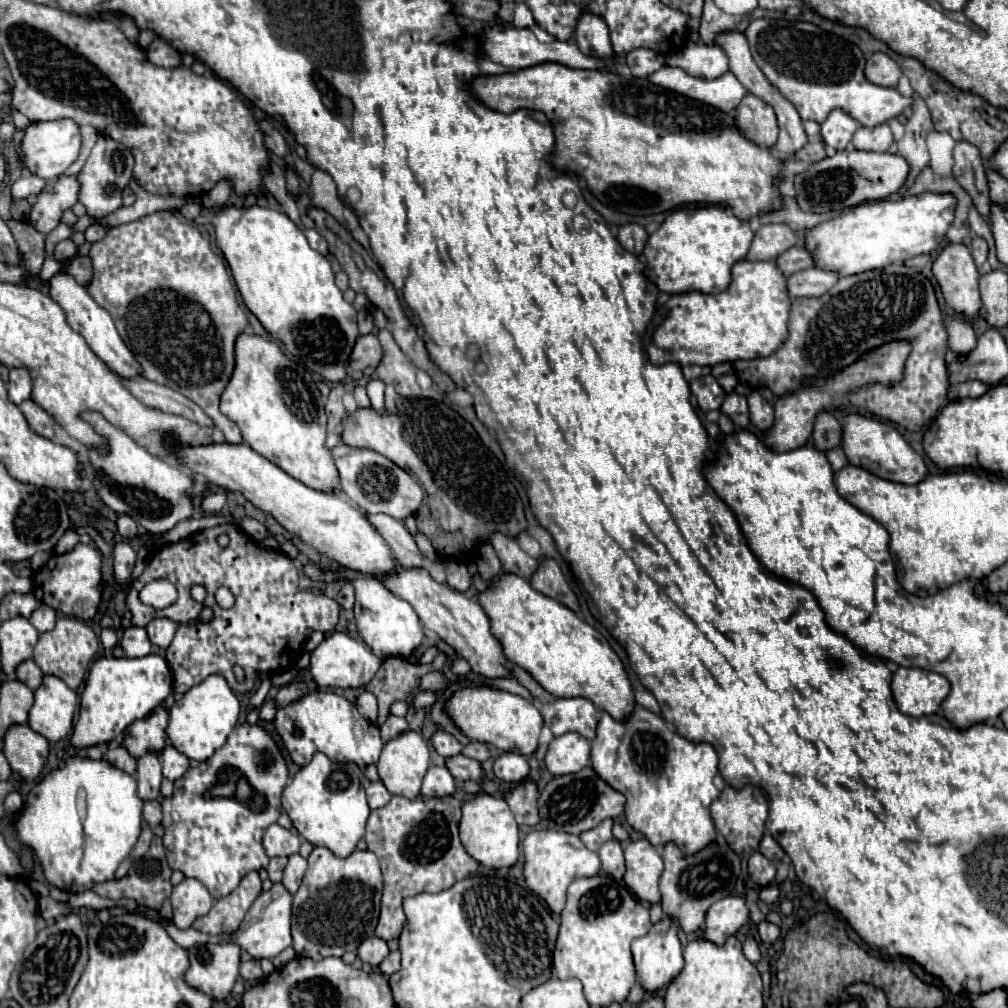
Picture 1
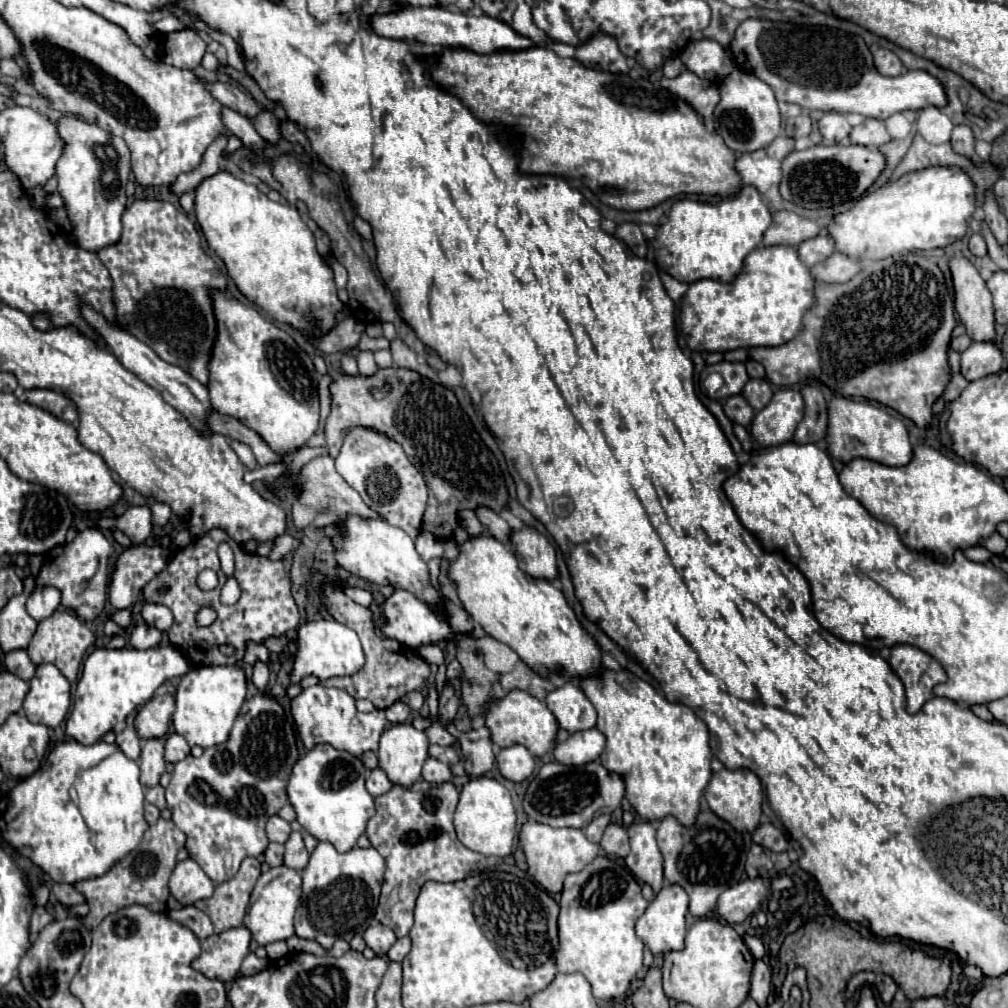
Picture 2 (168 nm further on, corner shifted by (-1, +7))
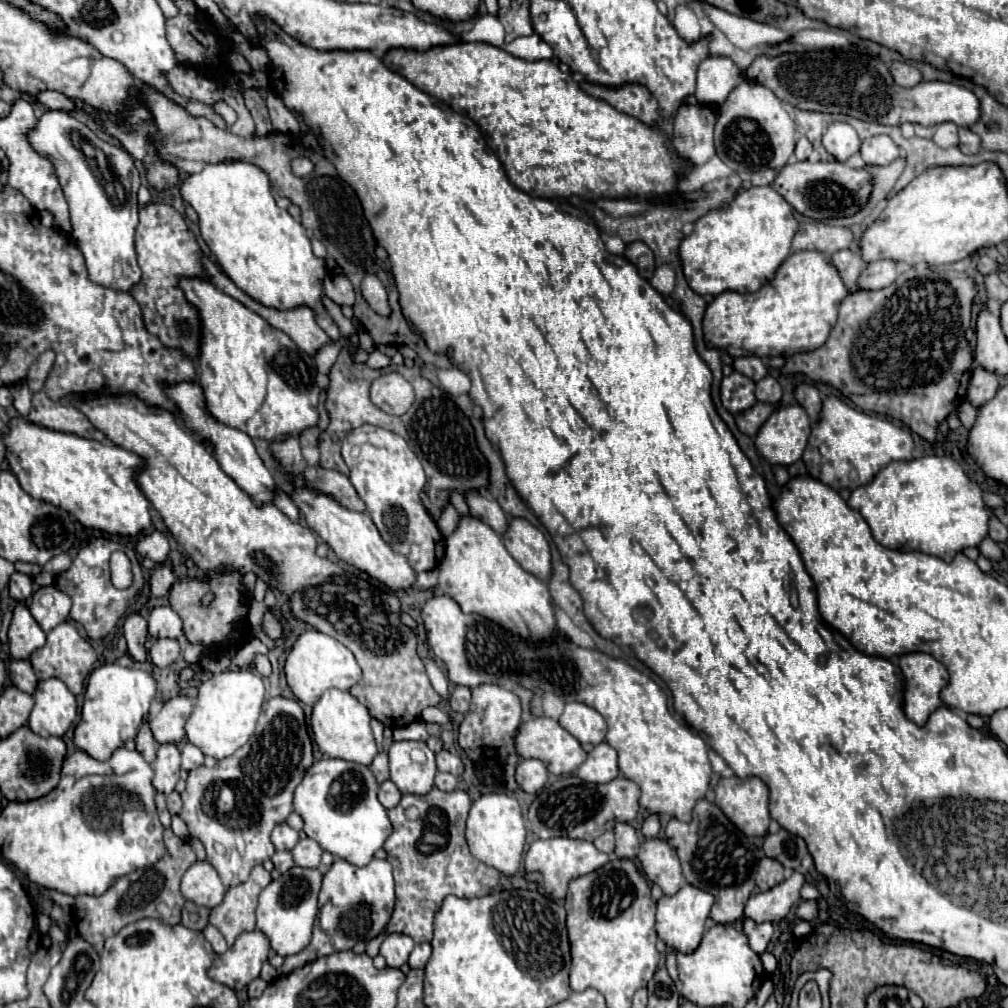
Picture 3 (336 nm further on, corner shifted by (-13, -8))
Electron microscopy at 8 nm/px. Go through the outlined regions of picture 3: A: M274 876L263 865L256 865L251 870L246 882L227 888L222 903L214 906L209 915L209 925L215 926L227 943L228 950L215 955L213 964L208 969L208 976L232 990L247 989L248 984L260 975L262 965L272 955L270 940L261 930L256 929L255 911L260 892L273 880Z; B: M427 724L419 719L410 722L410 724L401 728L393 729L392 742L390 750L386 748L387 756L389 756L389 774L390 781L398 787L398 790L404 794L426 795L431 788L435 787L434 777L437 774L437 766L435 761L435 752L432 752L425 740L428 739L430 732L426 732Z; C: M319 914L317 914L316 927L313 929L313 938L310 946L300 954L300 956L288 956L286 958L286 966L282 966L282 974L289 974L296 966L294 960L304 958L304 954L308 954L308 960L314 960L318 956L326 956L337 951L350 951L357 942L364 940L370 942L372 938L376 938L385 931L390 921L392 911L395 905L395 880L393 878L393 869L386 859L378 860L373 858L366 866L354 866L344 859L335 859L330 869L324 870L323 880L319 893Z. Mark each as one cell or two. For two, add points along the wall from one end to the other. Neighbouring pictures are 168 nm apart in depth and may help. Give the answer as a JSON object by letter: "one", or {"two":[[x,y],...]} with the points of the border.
{"A":{"two":[[255,929],[242,931],[228,947]]},"B":{"two":[[392,741],[408,740],[424,741]]},"C":"one"}

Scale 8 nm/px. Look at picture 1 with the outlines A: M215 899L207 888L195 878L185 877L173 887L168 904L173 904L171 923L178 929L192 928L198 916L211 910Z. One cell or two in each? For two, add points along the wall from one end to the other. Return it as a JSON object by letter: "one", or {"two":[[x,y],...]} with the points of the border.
{"A":"one"}

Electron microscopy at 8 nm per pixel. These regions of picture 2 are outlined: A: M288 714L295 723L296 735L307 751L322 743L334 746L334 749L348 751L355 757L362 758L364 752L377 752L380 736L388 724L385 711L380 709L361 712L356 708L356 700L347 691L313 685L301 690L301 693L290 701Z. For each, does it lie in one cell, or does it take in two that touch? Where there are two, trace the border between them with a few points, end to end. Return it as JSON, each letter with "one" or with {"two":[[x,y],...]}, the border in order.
{"A":"one"}

